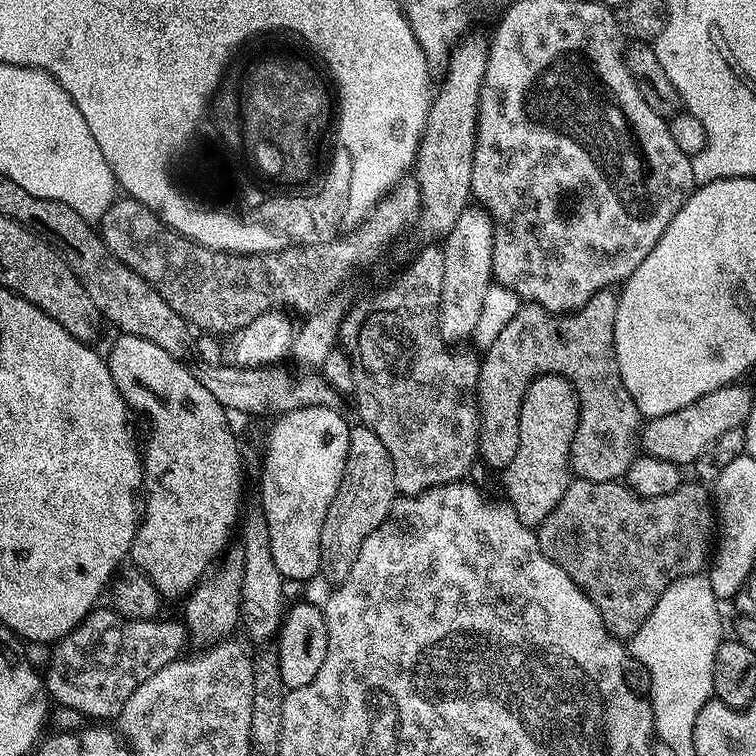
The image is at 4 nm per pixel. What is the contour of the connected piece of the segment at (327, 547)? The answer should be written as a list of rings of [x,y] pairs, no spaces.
[[[363,426],[353,427],[342,482],[330,502],[330,510],[326,510],[326,522],[322,522],[320,572],[329,580],[329,585],[339,586],[350,574],[350,566],[358,562],[362,542],[366,542],[366,538],[370,538],[370,534],[374,534],[374,530],[386,522],[396,499],[398,493],[390,454],[386,454],[386,448],[374,430]]]

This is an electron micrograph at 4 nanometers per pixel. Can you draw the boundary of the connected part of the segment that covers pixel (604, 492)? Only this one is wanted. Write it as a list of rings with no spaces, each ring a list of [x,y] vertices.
[[[576,478],[569,484],[566,494],[562,494],[562,498],[558,501],[558,506],[554,506],[554,510],[550,510],[550,514],[546,514],[546,518],[540,523],[538,539],[542,554],[546,554],[546,558],[550,558],[550,562],[562,566],[562,570],[566,570],[566,574],[570,574],[572,581],[586,593],[590,598],[590,602],[594,602],[594,606],[598,606],[598,614],[602,614],[602,622],[606,622],[606,630],[610,630],[610,634],[621,642],[631,641],[632,636],[638,634],[638,630],[642,630],[642,622],[646,622],[646,618],[650,618],[650,610],[654,610],[654,606],[658,606],[658,598],[662,598],[664,591],[675,580],[697,575],[705,567],[706,561],[709,559],[710,549],[714,544],[714,500],[710,495],[709,489],[703,483],[695,483],[681,483],[678,490],[674,490],[662,498],[646,498],[645,496],[640,496],[639,493],[635,492],[633,488],[629,488],[627,483],[624,482],[615,480],[610,482],[590,482],[589,480]]]

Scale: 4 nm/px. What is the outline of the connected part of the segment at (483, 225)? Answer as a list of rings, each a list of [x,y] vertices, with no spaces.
[[[469,206],[458,214],[458,222],[447,229],[448,241],[442,244],[444,265],[442,266],[442,302],[440,303],[440,333],[449,342],[462,342],[466,336],[471,337],[478,326],[478,317],[482,314],[482,301],[486,290],[494,283],[492,279],[492,255],[494,254],[494,230],[492,218],[481,206]]]

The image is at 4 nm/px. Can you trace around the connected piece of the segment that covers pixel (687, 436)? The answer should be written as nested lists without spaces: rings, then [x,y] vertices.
[[[733,382],[722,386],[718,390],[710,390],[710,394],[702,394],[698,402],[690,402],[690,406],[682,406],[682,410],[674,410],[674,414],[662,414],[655,418],[649,419],[642,428],[642,444],[647,455],[654,458],[662,458],[666,462],[674,462],[681,466],[695,465],[696,459],[699,458],[709,448],[718,442],[726,430],[743,428],[746,418],[750,414],[750,408],[754,403],[754,397],[750,389],[744,385],[744,382]]]

